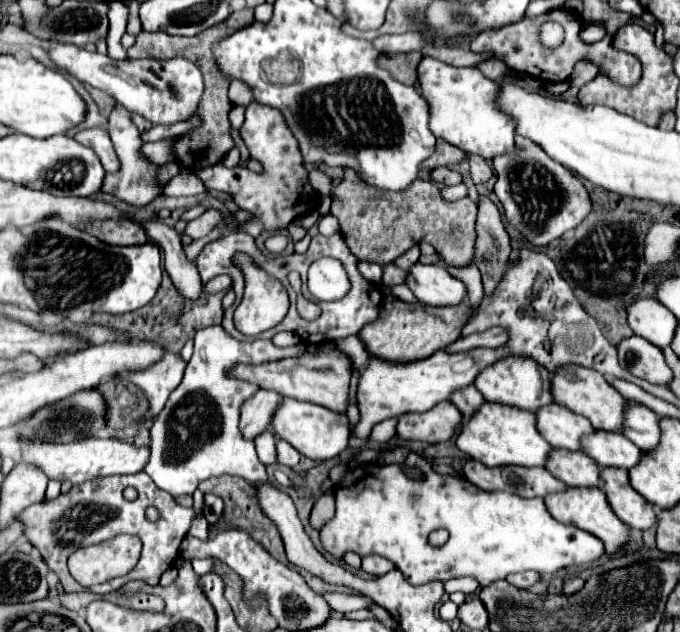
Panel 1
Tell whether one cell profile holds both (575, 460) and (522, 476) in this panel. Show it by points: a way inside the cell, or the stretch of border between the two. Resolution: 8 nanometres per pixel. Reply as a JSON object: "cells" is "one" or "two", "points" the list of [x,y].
{"cells":"two","points":[[545,466],[549,470],[549,473],[553,475],[554,478],[559,479],[559,481],[562,481],[563,483],[565,483],[565,485],[568,486]]}

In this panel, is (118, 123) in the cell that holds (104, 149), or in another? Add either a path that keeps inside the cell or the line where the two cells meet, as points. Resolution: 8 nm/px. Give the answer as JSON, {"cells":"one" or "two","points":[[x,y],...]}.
{"cells":"two","points":[[105,127],[108,131],[109,137],[111,138],[113,149],[115,150],[115,153],[117,154],[117,159],[120,163],[118,171],[106,172]]}

